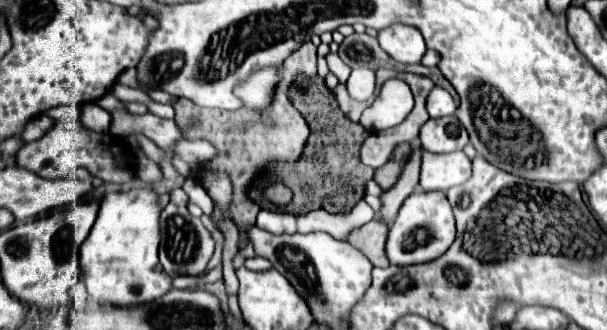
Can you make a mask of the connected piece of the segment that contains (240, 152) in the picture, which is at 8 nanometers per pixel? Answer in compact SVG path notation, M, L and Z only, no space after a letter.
M306 43L298 51L294 51L286 61L284 61L284 79L280 81L280 87L276 89L276 103L268 115L256 115L254 111L220 111L220 109L202 109L194 105L188 99L178 99L174 105L176 109L176 123L180 129L184 129L186 139L206 139L210 141L220 155L212 161L216 169L222 169L230 175L232 185L234 185L234 195L232 195L232 219L240 227L240 249L248 243L244 235L244 227L248 223L256 221L256 215L260 211L260 205L248 197L248 187L254 181L254 177L268 165L268 163L296 163L302 157L302 151L306 147L310 129L304 117L298 113L298 109L292 105L288 99L288 89L298 77L304 79L314 79L318 75L318 65L316 65L316 45Z

